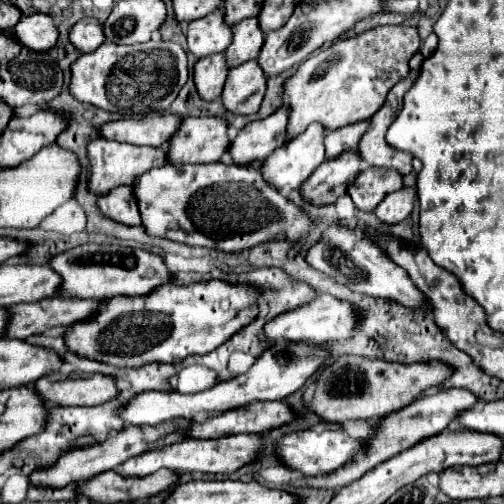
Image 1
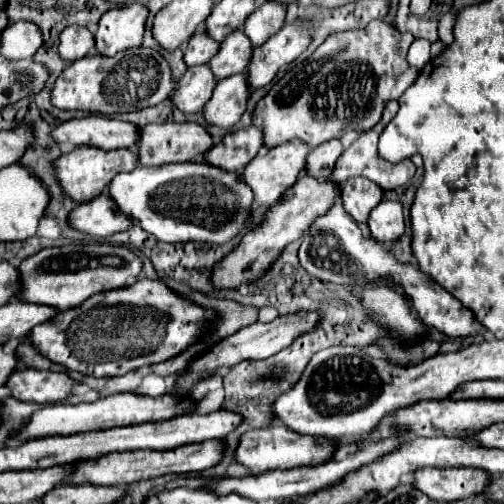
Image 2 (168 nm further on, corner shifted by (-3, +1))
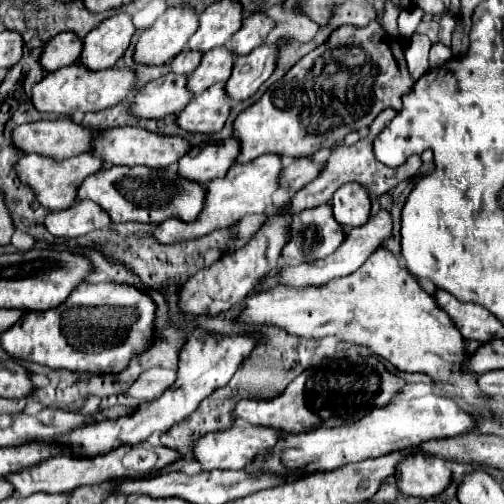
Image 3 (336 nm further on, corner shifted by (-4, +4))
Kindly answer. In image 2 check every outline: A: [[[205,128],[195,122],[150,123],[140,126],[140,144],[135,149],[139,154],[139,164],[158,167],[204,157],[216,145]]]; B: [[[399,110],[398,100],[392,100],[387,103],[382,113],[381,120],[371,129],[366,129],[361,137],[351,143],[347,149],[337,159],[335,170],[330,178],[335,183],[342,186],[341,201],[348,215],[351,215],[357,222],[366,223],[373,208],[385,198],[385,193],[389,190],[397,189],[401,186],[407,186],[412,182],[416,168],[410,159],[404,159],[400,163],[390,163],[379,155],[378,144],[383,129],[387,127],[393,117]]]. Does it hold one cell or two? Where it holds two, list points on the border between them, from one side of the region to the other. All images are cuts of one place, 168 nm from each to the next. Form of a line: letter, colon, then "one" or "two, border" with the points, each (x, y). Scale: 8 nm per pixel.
A: one
B: two, border (342, 186), (350, 178), (362, 176), (373, 180), (385, 192)

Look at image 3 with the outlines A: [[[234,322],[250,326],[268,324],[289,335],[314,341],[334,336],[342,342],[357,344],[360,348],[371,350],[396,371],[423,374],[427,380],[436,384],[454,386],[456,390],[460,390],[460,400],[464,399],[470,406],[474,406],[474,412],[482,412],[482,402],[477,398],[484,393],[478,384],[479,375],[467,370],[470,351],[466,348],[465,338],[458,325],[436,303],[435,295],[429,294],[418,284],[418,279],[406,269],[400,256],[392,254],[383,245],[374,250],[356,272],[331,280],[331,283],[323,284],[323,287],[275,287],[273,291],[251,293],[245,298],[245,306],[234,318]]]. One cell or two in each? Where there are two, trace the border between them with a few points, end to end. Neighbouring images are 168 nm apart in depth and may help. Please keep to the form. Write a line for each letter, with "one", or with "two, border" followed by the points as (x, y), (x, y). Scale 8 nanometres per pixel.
A: one

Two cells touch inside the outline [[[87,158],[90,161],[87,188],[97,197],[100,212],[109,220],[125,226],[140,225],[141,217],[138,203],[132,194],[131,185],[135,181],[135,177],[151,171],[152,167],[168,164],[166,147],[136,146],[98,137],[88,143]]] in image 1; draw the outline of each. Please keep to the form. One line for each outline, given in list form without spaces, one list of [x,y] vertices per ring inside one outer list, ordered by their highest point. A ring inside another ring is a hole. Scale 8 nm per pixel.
[[[100,137],[88,143],[87,158],[90,161],[87,188],[96,197],[108,194],[117,186],[131,186],[138,175],[151,171],[152,167],[168,164],[166,147],[136,146]]]
[[[117,186],[104,196],[97,197],[100,212],[109,220],[119,222],[125,226],[141,224],[140,212],[136,197],[132,194],[131,186]]]

